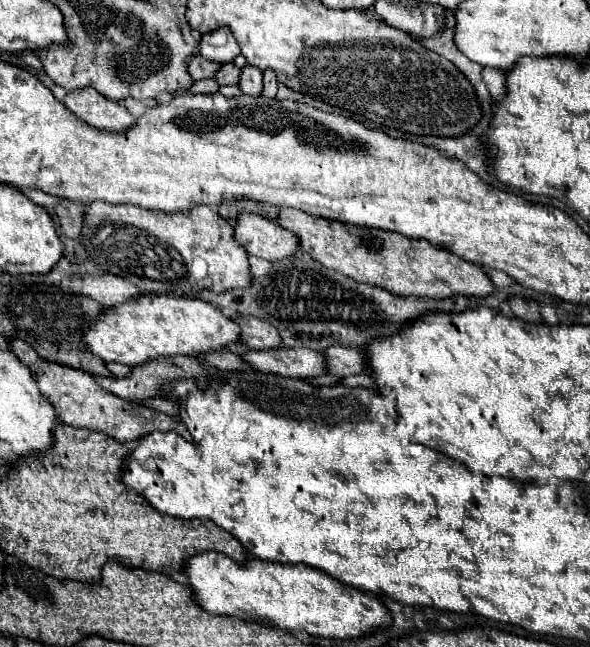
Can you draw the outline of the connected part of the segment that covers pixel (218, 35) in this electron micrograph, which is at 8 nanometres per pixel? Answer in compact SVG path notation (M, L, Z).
M227 28L207 32L201 38L201 56L213 58L215 62L231 62L239 54L239 44Z

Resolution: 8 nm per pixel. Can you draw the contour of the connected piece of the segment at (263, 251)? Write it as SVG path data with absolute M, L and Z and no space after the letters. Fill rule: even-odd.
M241 214L237 218L235 234L251 256L271 262L295 256L301 250L297 234L283 228L277 220L269 220L259 214Z

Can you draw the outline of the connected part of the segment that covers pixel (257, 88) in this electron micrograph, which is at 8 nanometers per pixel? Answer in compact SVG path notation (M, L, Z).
M251 64L243 66L239 88L241 88L243 94L261 96L261 92L263 92L263 72L257 66L251 66Z

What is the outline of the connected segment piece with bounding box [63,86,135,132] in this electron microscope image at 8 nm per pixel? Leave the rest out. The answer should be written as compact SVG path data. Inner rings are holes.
M91 86L67 92L63 98L63 104L75 116L79 116L87 124L93 124L95 128L101 128L101 130L121 132L133 126L135 122L135 118L119 102L105 98Z

